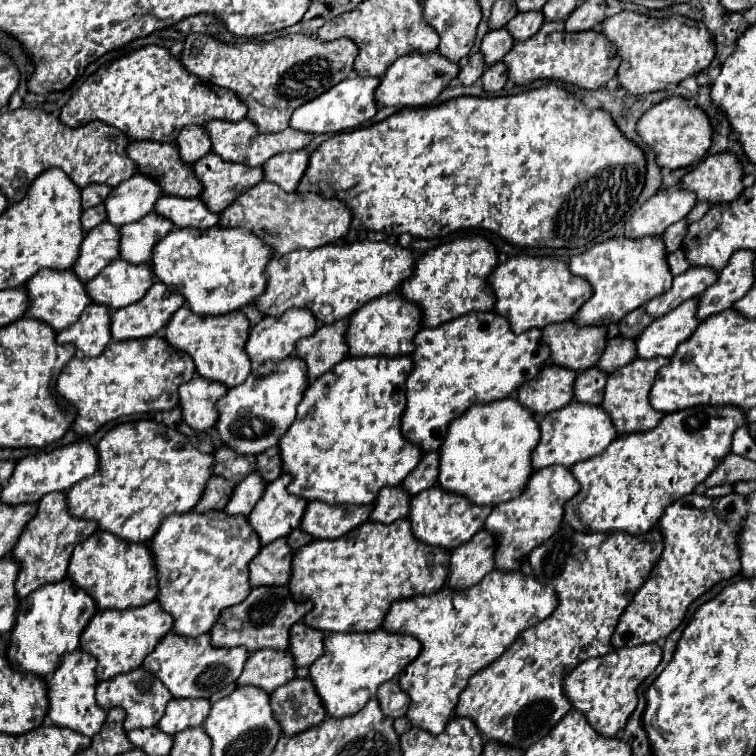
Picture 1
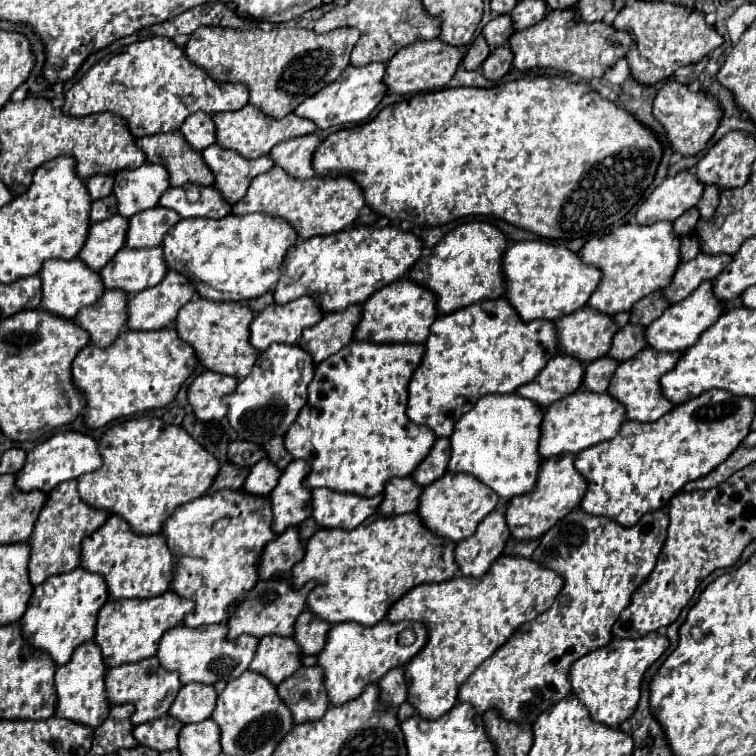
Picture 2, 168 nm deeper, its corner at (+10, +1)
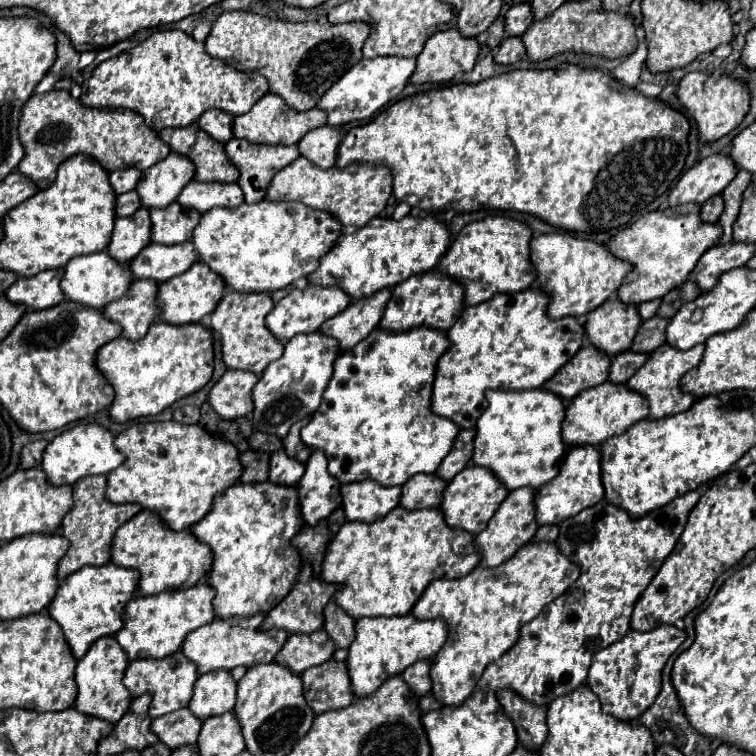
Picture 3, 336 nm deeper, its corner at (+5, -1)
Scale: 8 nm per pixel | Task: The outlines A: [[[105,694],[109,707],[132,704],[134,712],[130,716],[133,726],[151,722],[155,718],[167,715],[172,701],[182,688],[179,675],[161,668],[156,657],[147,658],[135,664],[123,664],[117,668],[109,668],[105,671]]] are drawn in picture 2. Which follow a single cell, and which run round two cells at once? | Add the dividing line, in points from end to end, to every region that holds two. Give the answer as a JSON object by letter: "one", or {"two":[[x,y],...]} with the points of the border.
{"A":"one"}

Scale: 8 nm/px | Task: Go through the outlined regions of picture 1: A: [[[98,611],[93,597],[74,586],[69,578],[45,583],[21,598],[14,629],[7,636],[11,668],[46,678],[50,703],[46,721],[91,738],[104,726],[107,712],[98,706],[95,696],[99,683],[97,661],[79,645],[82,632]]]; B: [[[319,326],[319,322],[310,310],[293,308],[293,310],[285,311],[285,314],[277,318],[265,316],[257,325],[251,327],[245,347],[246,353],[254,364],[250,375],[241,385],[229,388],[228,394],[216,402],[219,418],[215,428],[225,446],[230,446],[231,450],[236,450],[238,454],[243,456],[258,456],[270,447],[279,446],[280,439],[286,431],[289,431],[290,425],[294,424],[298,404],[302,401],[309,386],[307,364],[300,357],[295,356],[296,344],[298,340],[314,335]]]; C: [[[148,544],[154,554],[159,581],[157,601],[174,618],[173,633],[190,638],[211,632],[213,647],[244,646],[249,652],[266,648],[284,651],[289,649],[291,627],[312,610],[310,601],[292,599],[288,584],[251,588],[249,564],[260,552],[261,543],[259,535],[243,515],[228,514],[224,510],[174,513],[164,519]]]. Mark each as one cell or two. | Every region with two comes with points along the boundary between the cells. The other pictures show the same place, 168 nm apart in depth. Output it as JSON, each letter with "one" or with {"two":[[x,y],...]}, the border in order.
{"A":{"two":[[79,648],[67,652],[60,659],[57,668],[51,674],[44,677]]},"B":{"two":[[294,354],[278,360],[269,359],[254,365]]},"C":{"two":[[251,588],[240,602],[228,606],[220,614],[211,631]]}}

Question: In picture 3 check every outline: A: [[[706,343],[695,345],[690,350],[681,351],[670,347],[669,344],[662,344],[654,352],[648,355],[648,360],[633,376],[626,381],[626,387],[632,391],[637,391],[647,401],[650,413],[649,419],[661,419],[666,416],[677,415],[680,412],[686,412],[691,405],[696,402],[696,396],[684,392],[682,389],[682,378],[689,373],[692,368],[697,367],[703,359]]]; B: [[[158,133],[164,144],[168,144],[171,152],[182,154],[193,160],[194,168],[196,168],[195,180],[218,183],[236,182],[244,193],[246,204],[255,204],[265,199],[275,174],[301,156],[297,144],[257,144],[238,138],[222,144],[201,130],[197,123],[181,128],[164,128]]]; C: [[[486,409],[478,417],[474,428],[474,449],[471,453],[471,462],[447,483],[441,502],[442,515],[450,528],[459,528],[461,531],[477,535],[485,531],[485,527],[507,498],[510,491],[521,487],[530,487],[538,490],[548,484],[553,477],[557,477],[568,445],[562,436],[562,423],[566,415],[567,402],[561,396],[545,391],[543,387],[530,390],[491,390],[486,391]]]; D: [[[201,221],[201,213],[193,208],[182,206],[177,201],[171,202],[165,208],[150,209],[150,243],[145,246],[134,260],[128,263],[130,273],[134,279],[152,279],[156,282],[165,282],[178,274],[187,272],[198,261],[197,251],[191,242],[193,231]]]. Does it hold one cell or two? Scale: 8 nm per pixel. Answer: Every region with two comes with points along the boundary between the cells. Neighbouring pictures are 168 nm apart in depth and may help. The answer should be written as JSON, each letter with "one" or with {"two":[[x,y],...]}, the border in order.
{"A":"one","B":{"two":[[225,144],[225,155],[239,173],[237,177],[238,182]]},"C":{"two":[[470,462],[476,466],[488,468],[509,491]]},"D":{"two":[[150,241],[165,244],[190,241]]}}

